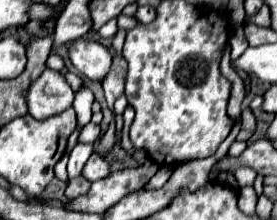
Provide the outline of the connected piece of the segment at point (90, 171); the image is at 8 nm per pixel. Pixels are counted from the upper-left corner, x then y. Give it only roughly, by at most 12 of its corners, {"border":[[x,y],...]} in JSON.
{"border":[[97,153],[83,167],[89,181],[105,179],[111,173],[111,163]]}

